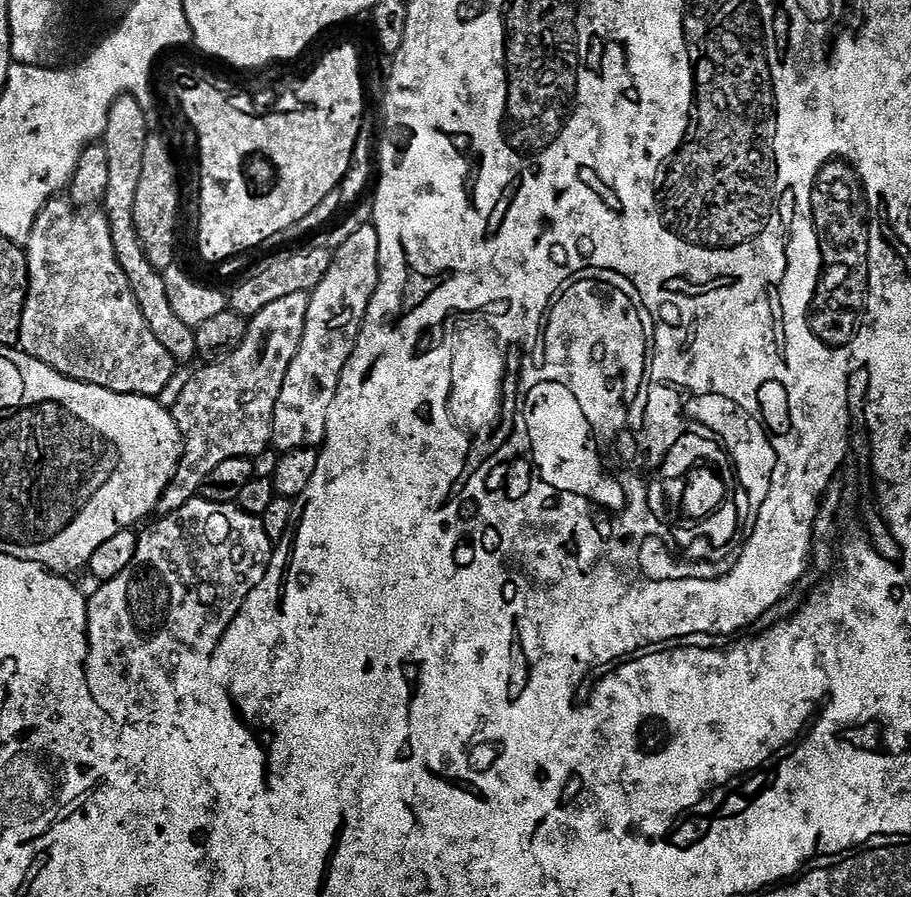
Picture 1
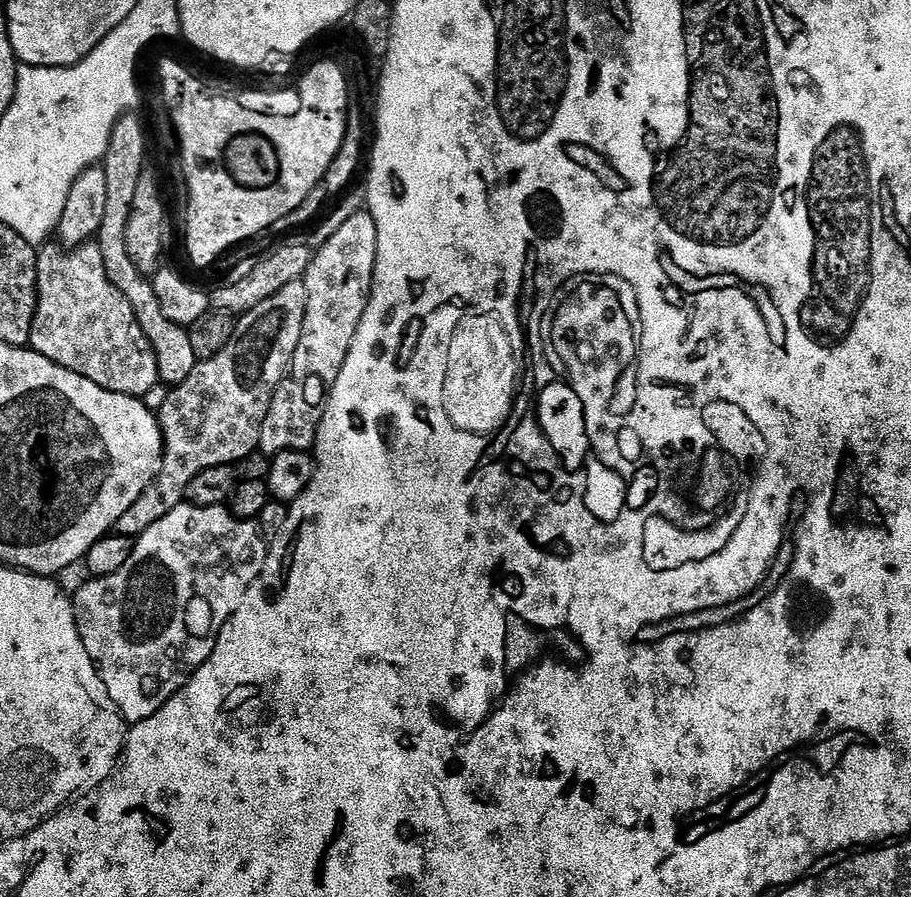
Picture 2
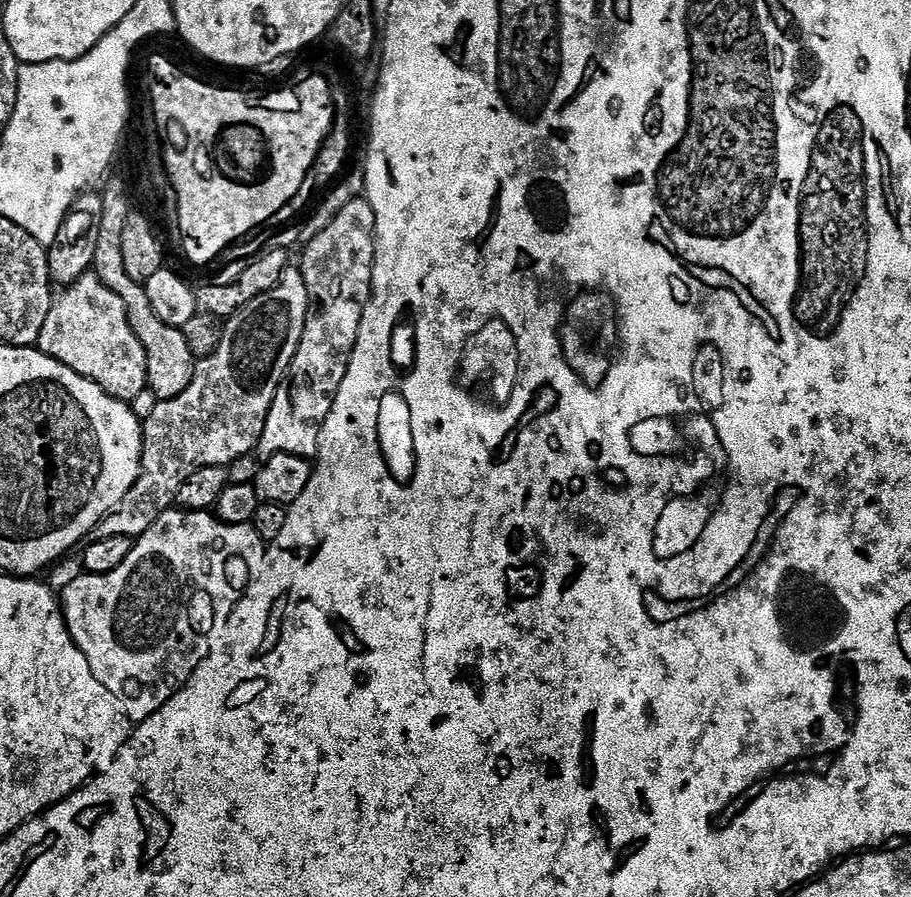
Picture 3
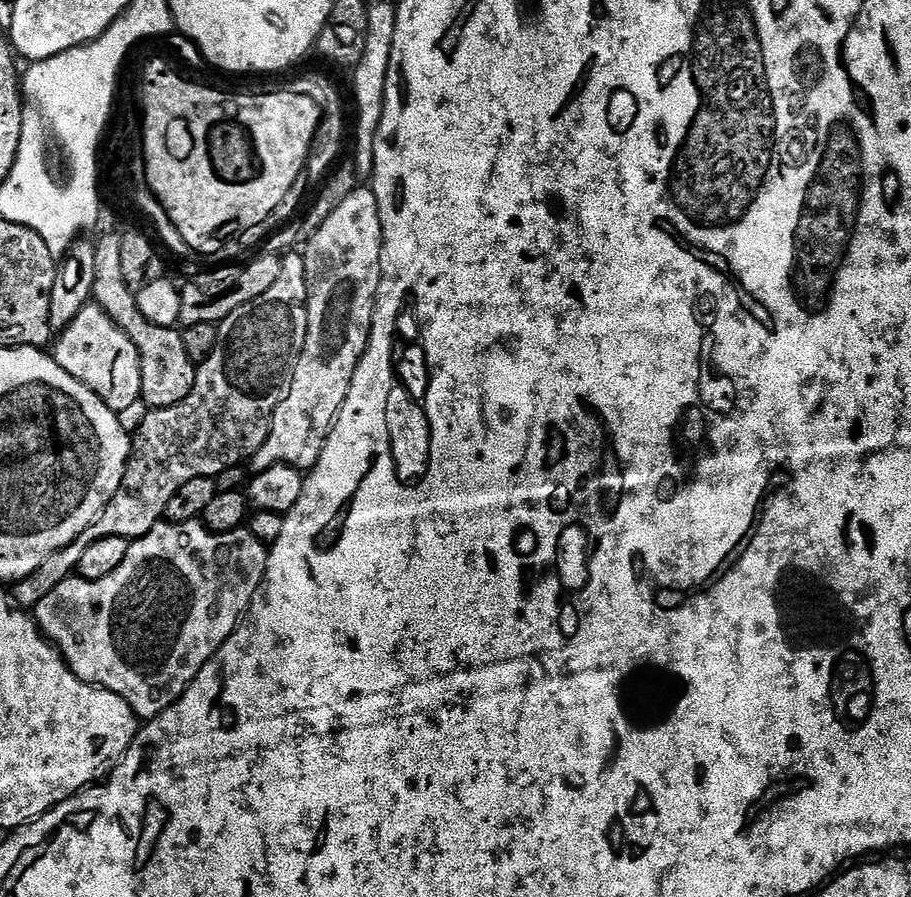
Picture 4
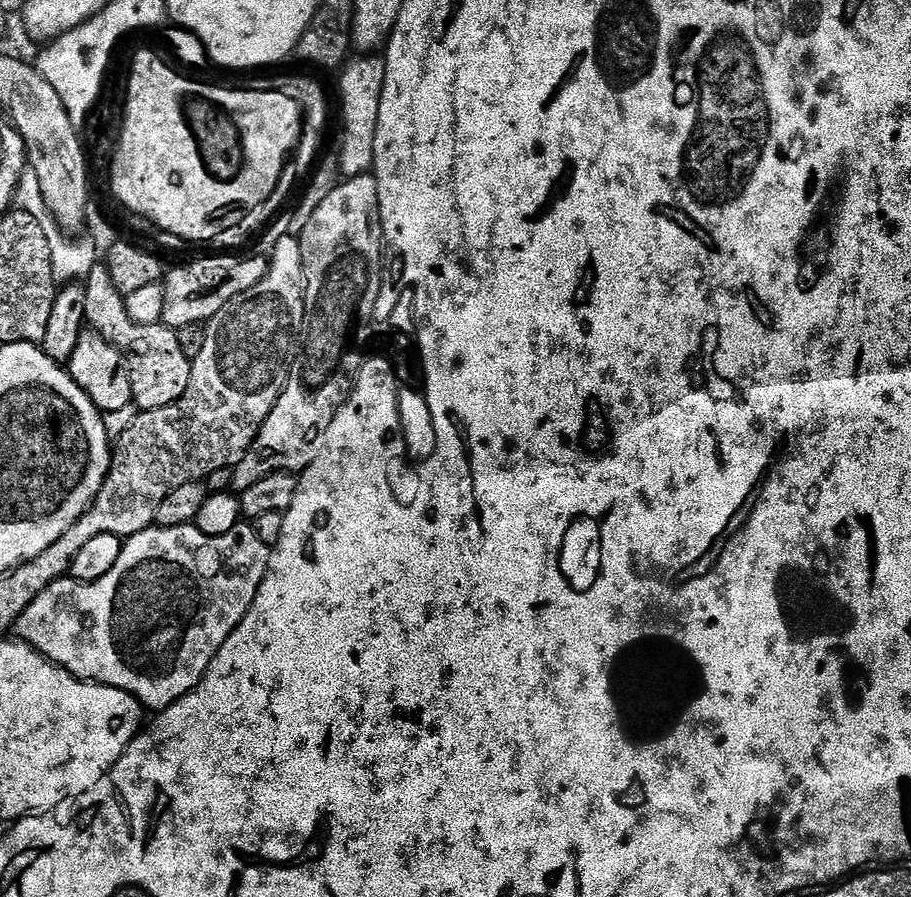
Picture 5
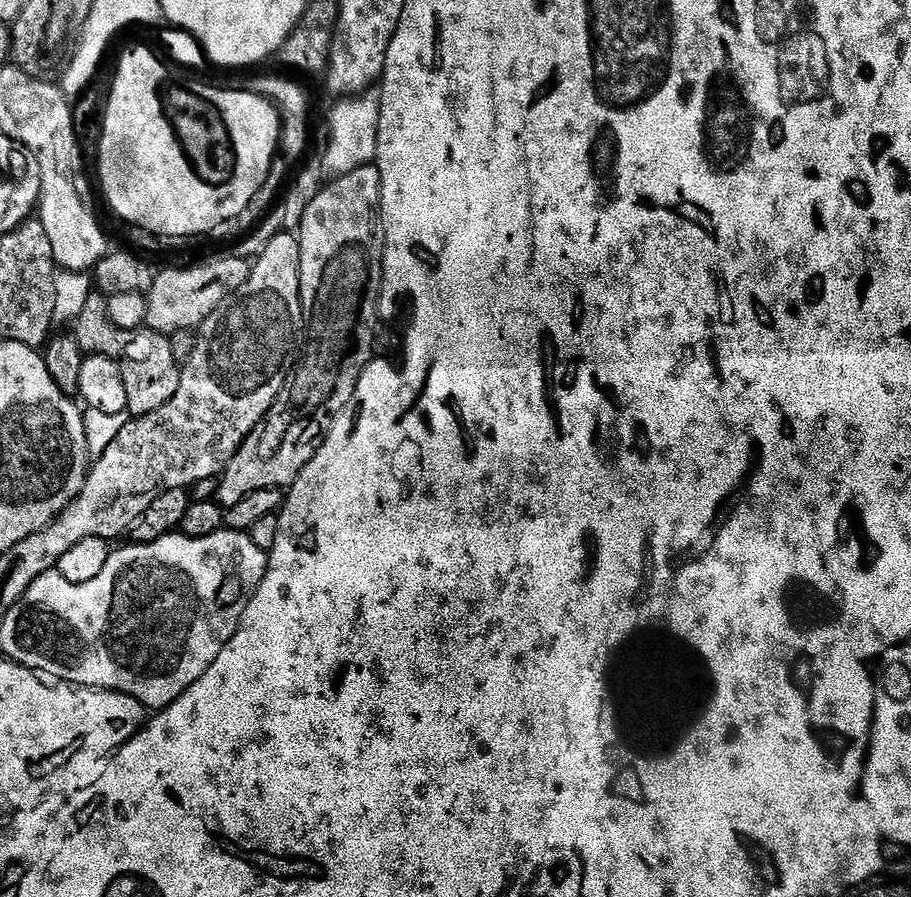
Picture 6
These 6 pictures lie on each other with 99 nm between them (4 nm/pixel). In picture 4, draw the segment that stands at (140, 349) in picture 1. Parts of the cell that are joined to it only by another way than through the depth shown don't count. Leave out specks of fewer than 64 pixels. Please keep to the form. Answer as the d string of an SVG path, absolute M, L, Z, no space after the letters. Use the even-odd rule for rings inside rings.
M95 302L87 303L77 317L63 331L55 341L54 358L70 378L78 378L110 410L115 413L126 411L134 402L142 399L142 366L140 355L130 342L130 338L112 321L106 310L99 308Z

